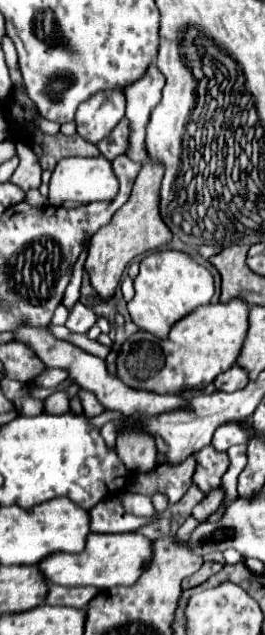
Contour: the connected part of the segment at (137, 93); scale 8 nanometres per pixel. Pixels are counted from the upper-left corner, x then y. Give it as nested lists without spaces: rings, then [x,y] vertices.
[[[150,65],[146,75],[126,89],[126,119],[130,121],[130,139],[126,157],[130,161],[144,163],[146,157],[146,125],[150,123],[150,113],[160,101],[160,91],[164,87],[164,75]]]

